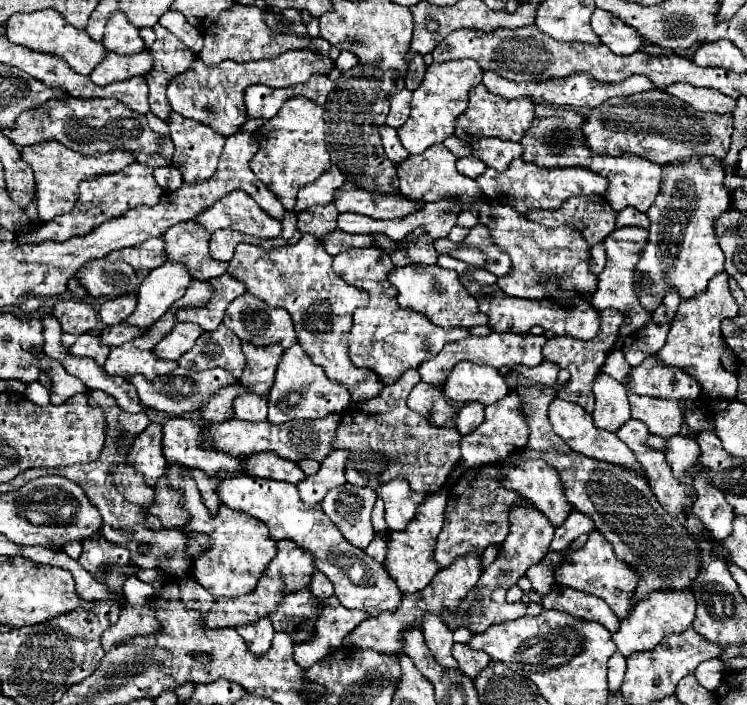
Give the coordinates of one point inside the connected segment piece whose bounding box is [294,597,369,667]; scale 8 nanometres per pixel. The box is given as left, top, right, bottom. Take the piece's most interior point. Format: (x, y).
(335, 622)

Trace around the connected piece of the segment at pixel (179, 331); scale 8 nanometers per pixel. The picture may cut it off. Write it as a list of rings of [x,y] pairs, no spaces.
[[[177,323],[169,335],[165,335],[153,349],[153,355],[157,359],[165,359],[165,361],[175,361],[179,359],[185,351],[189,351],[193,347],[193,343],[197,341],[197,337],[203,333],[201,327],[193,325],[193,323]]]

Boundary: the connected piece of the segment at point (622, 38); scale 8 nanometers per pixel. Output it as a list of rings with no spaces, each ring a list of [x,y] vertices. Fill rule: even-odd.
[[[595,9],[591,15],[591,27],[601,37],[603,45],[607,45],[617,55],[635,53],[643,45],[637,29],[621,23],[621,19],[611,15],[609,11]]]

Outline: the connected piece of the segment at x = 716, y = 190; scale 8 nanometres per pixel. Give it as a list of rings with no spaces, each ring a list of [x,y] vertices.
[[[685,159],[685,163],[669,163],[663,167],[661,189],[655,203],[649,207],[647,215],[651,219],[649,227],[649,243],[639,259],[637,277],[639,273],[647,273],[653,279],[653,285],[647,291],[641,291],[641,305],[655,311],[661,303],[667,287],[677,287],[683,299],[695,297],[707,289],[707,283],[713,275],[723,271],[723,251],[719,247],[719,239],[715,233],[715,221],[721,213],[729,209],[729,193],[723,183],[725,171],[719,159]]]

